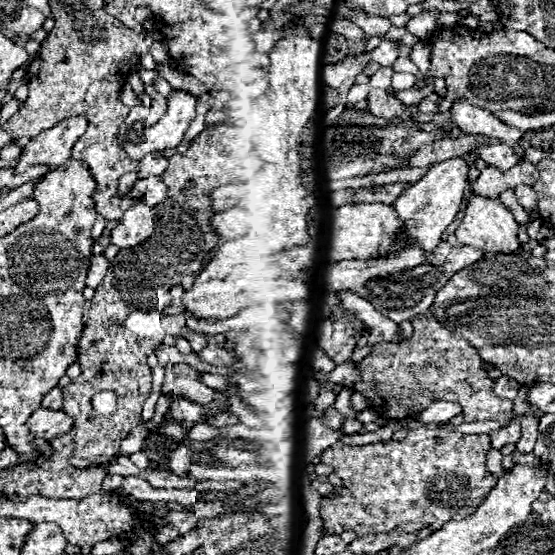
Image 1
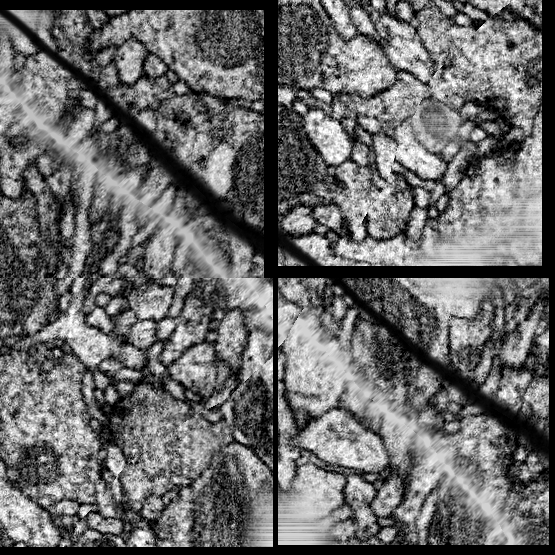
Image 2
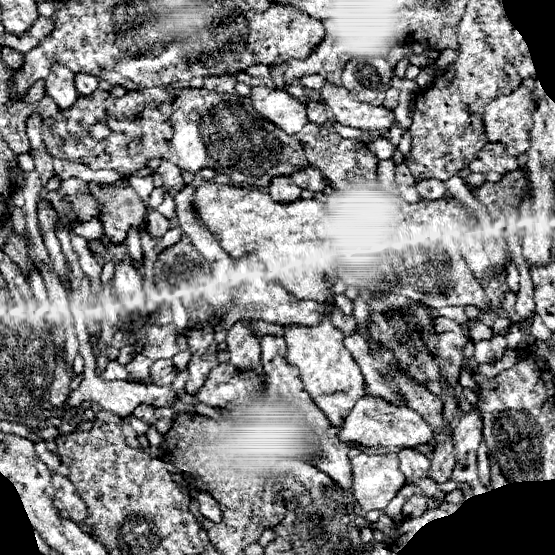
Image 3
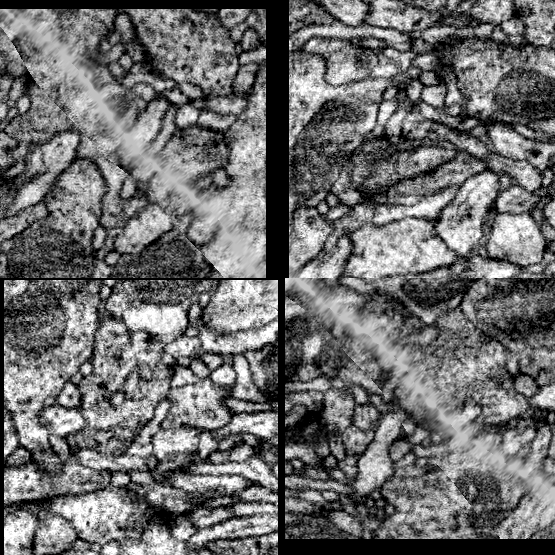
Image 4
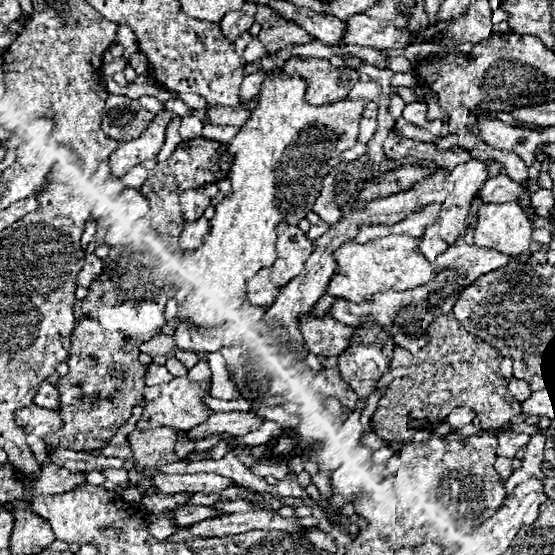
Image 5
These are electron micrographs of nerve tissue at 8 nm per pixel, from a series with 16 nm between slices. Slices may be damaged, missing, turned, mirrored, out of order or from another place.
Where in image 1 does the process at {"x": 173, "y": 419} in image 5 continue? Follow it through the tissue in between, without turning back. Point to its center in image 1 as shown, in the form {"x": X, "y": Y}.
{"x": 183, "y": 379}

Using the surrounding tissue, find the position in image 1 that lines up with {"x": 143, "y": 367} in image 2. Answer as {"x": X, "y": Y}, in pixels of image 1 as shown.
{"x": 336, "y": 387}

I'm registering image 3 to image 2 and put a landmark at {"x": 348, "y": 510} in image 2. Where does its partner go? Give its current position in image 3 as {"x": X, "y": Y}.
{"x": 411, "y": 485}

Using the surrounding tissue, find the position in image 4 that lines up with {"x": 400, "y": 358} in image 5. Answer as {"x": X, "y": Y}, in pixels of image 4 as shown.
{"x": 412, "y": 325}

